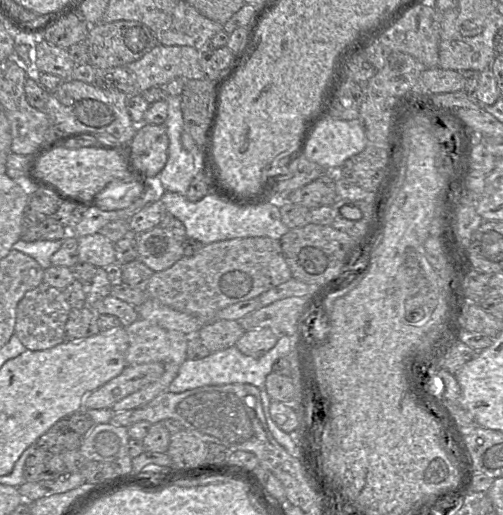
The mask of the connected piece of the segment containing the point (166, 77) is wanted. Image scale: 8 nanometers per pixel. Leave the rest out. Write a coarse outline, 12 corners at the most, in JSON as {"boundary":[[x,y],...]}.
{"boundary":[[158,45],[124,67],[140,94],[175,78],[207,79],[200,51]]}

